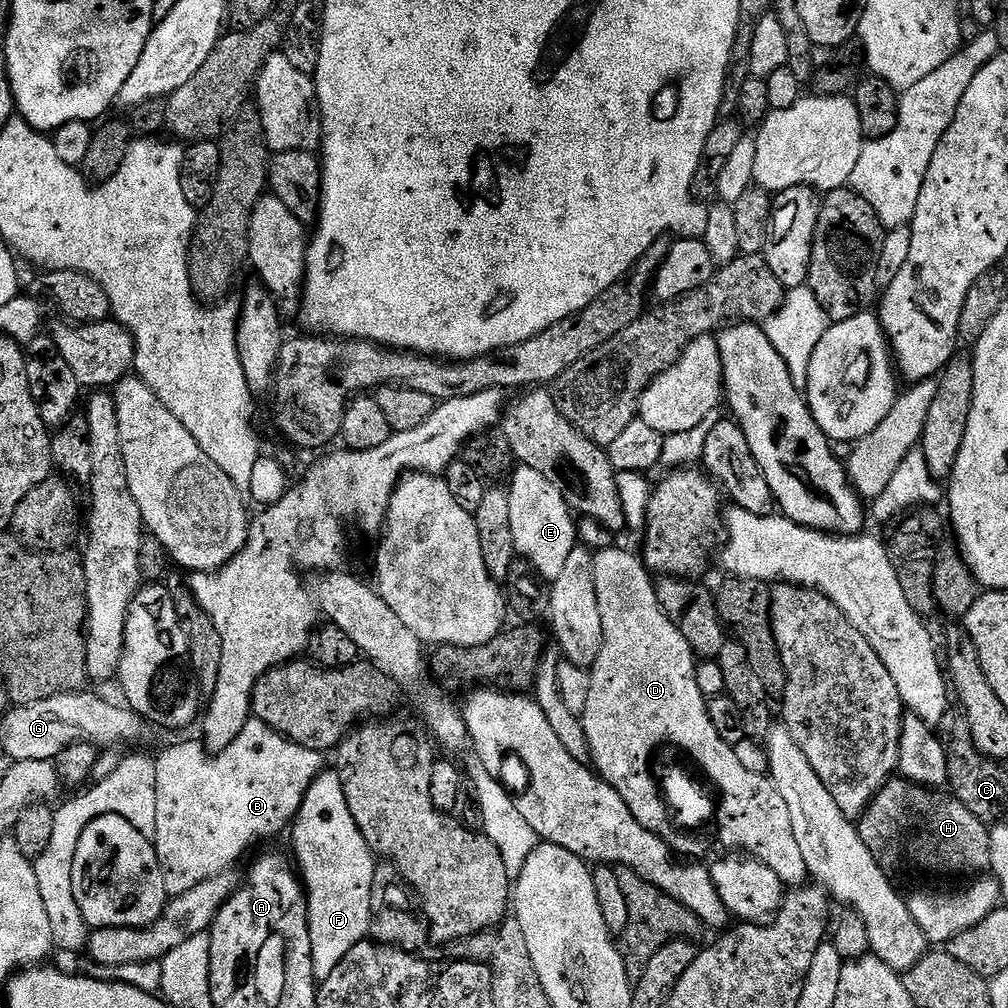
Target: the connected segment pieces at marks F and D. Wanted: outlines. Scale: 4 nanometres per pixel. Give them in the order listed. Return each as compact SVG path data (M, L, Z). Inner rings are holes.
M335 770L321 772L310 786L310 790L306 790L306 798L290 825L291 832L292 848L296 851L294 864L308 898L312 965L317 981L322 981L330 978L334 966L338 966L338 962L342 962L342 958L346 958L346 954L350 954L350 950L358 946L358 942L369 939L372 931L370 898L378 860L366 838L362 838L362 830L358 830L358 822L354 822L354 814L350 814L350 806L346 806L346 794L340 781L340 773Z
M613 546L610 548L601 548L592 557L592 565L594 566L594 590L598 590L598 611L602 613L602 634L604 635L604 645L598 654L598 658L591 666L592 681L590 682L590 698L586 702L586 710L582 713L582 723L584 726L584 733L586 734L586 742L588 743L588 750L591 759L596 759L595 767L598 769L598 775L603 778L606 783L614 790L618 790L618 794L622 794L622 802L626 802L626 806L630 806L630 814L634 814L634 818L638 818L638 822L642 826L646 826L646 830L650 830L655 836L660 836L669 846L673 852L679 854L684 858L692 858L694 854L700 854L705 851L700 842L694 842L694 832L688 834L688 838L680 838L672 832L668 832L668 826L664 824L664 812L660 806L660 796L668 790L672 774L674 774L674 766L676 762L682 762L684 766L688 766L688 770L696 772L698 768L702 768L700 760L697 760L695 753L688 751L688 748L700 748L700 750L712 750L718 756L718 774L724 774L726 778L730 776L730 782L722 782L720 787L724 789L724 803L722 808L718 810L715 816L715 831L718 833L718 840L721 844L724 843L728 850L739 850L741 853L747 854L753 860L760 860L766 866L770 866L770 870L774 870L774 874L778 874L778 878L786 886L800 886L809 879L808 867L806 866L806 858L802 858L802 850L798 847L798 841L794 838L794 822L790 822L790 809L786 806L786 798L782 798L782 794L778 794L775 784L767 775L759 776L752 768L747 768L746 765L740 761L740 756L733 745L722 742L718 730L714 730L714 722L710 722L710 714L708 713L708 700L704 696L702 690L698 688L698 678L696 677L696 668L698 665L698 657L692 651L690 642L686 642L686 638L682 638L682 630L678 630L678 626L674 626L672 619L664 612L663 606L658 602L656 597L656 584L654 583L653 573L648 571L643 559L639 555L636 556L632 552L627 552L624 548ZM648 732L672 732L672 734L680 734L680 740L686 742L688 748L684 748L682 744L675 744L672 740L660 741L660 744L653 745L651 749L648 748ZM643 750L649 750L645 754L645 759L641 762L638 760Z

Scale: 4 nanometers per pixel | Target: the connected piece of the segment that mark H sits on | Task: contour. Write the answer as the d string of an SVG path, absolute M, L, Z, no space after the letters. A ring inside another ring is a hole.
M893 778L885 784L868 804L868 808L858 821L862 842L878 858L884 856L909 856L920 868L928 872L976 872L972 874L984 874L990 868L990 828L983 824L962 802L958 802L955 796L945 794L940 790L929 790L927 787L913 784L911 780ZM916 832L912 845L907 844L908 835Z

